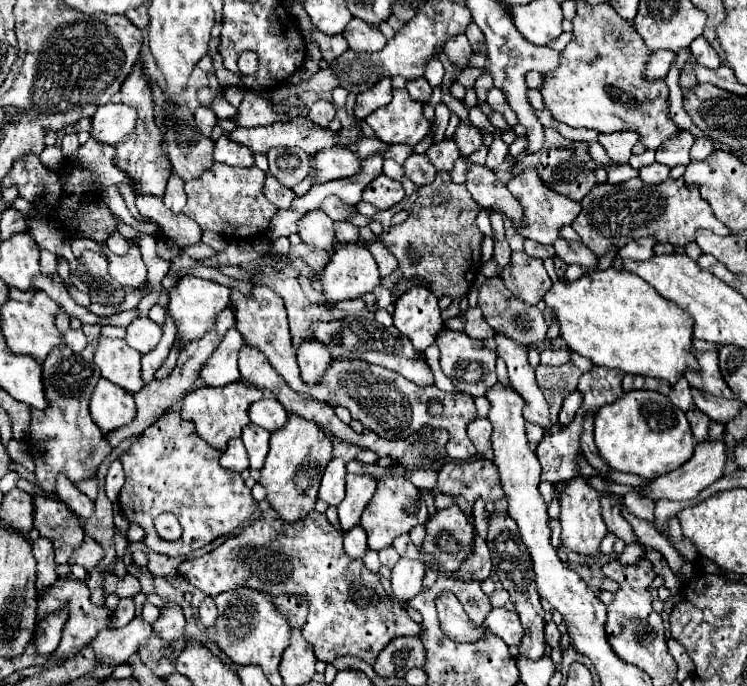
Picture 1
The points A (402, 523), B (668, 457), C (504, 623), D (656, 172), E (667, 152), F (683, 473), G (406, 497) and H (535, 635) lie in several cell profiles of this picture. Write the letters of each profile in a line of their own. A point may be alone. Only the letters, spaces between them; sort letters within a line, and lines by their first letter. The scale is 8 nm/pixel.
A G
B
C
D
E
F
H

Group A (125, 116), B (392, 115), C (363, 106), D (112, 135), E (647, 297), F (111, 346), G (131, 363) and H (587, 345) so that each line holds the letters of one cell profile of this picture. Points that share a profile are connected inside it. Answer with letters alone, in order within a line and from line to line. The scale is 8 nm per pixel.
A D
B
C
E H
F G

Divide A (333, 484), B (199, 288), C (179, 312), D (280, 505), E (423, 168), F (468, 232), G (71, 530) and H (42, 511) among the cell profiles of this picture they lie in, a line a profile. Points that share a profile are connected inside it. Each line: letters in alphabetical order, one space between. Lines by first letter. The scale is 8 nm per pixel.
A
B C
D
E
F
G H

